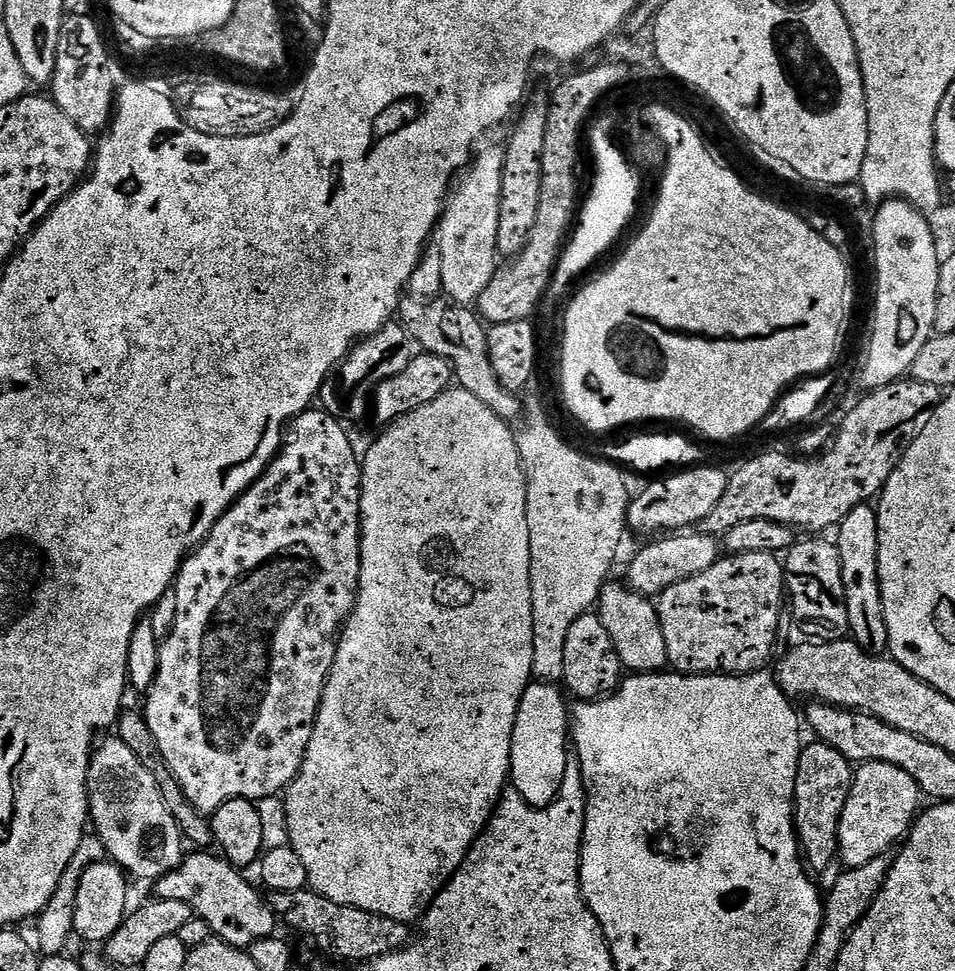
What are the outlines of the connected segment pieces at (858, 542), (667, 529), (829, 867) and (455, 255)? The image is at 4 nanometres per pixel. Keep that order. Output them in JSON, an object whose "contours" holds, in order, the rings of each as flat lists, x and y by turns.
{"contours":[[[871,503,859,504,838,526,840,540,840,561,842,562,842,582,844,583,844,605,848,611,846,625,851,639,873,654,888,652,888,631,880,593,878,578,878,518,876,508]],[[712,471,692,472,691,475,676,477,666,482,645,483,637,497,628,506,628,528,636,532,656,532,652,534,676,534,691,529,705,520,722,502,730,477]],[[812,742,812,745,805,747,800,753,798,762,798,774,796,775,796,835,803,849,802,856,810,869,811,875,821,885,831,886,835,884,838,875,838,868,832,863,837,863,839,853,839,824,842,818,843,808,847,799,850,798,852,781,854,777,854,765,846,759,838,750,834,750,828,744]],[[492,146,477,153,456,189,449,195,444,213,434,234,442,256,442,288,449,301,459,307,475,305,493,280,500,251,497,246,498,223,501,217,501,178,504,169,504,148]]]}

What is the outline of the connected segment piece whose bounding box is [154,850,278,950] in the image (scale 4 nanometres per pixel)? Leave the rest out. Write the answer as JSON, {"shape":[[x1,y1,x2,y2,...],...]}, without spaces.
{"shape":[[196,850,185,855,184,863,172,873,155,881,154,888,166,894,169,900,184,900,197,917,208,923,213,937,219,938,232,948,248,950,252,944,268,937,275,937,278,917,271,903,260,897,261,889,247,880,241,869,235,868,219,855,211,856,211,851]]}

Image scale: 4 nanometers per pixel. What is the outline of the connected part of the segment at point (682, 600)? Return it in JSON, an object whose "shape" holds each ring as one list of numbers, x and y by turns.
{"shape":[[743,552,740,556,725,555,717,560,710,570,698,574,689,580,675,584,660,593,656,604,656,613,662,622,662,638,666,638,666,650,668,651,669,665,675,671,690,676,749,676,751,672,759,672,767,669,768,659,776,648,776,631,780,628,780,611,786,608,786,573,781,557,776,554,750,554]]}

